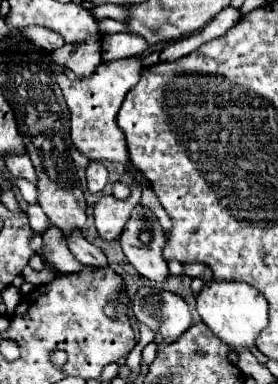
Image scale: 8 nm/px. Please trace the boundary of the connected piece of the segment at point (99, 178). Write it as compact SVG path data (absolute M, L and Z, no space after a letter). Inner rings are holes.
M94 162L86 168L86 180L88 180L88 190L96 194L104 190L104 186L108 184L108 170L100 162Z

